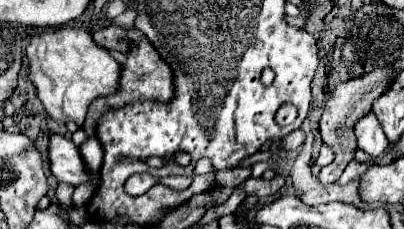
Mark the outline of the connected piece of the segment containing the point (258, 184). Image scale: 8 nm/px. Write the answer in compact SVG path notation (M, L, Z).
M276 174L274 180L267 180L263 177L250 177L244 182L243 190L247 195L263 197L276 194L284 186L284 182L286 182L286 178L282 174Z

